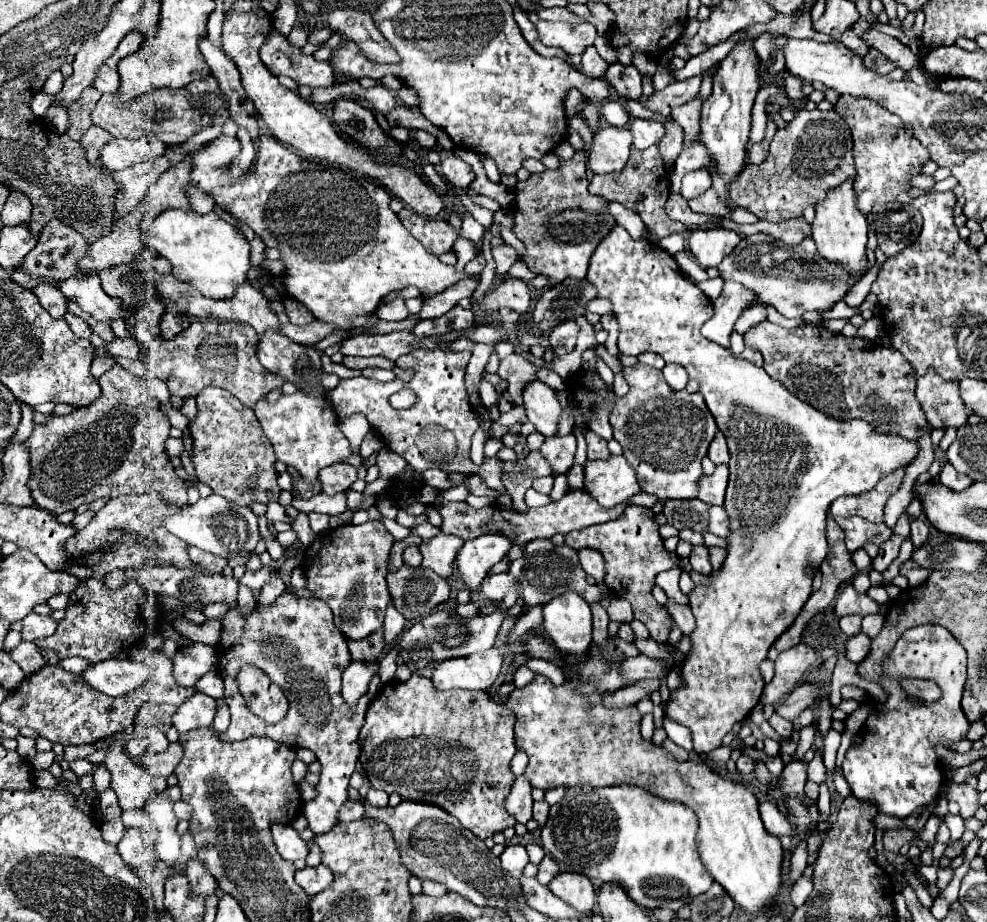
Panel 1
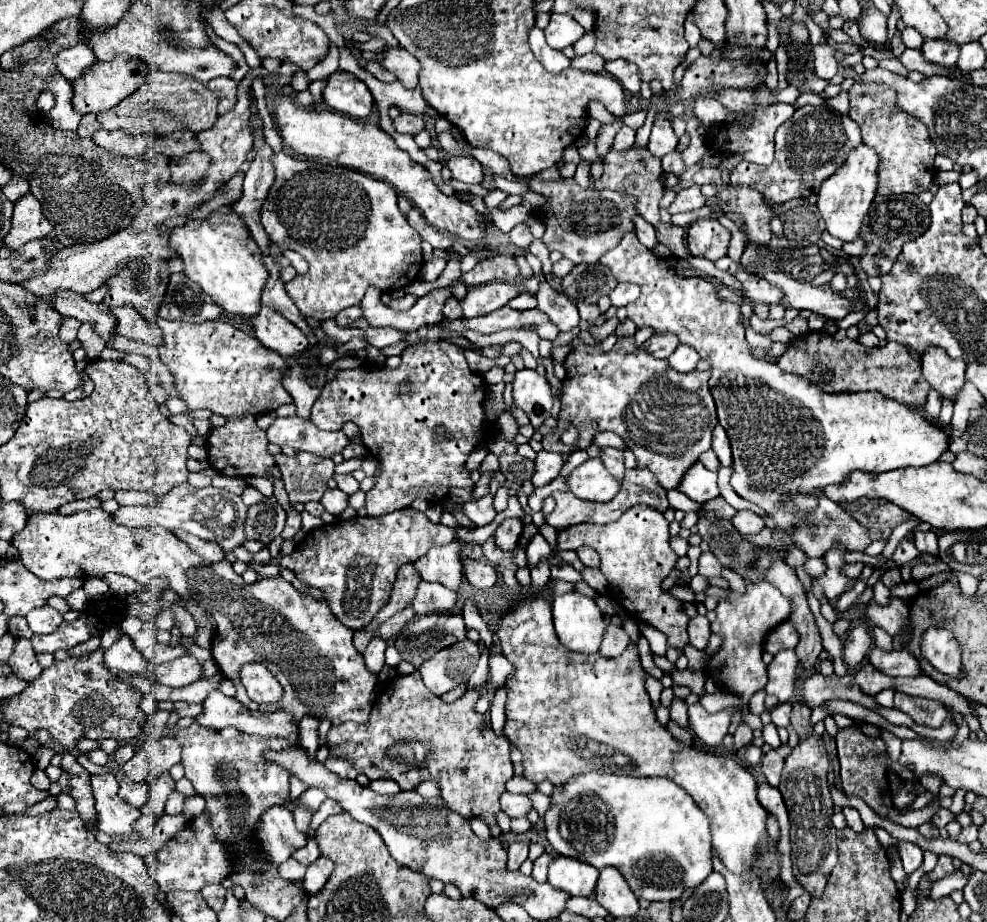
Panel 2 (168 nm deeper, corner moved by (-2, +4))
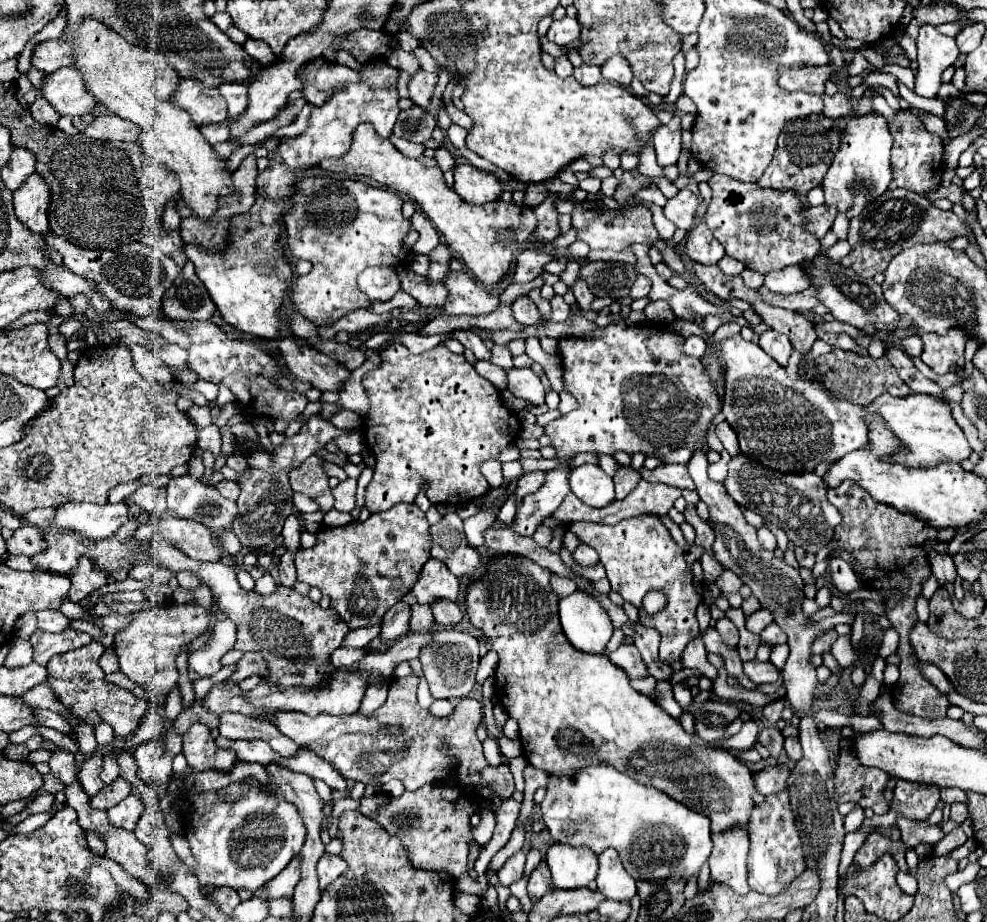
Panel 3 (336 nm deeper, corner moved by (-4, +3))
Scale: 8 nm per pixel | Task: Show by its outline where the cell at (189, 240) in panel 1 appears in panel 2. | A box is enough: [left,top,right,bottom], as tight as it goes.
[170,208,268,316]

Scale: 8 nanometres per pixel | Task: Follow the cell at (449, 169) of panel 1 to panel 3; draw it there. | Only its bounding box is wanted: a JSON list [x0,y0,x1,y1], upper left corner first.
[454,163,504,205]

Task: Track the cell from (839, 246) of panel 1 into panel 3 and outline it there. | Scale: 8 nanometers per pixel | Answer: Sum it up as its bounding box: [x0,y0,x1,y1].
[822,113,892,219]

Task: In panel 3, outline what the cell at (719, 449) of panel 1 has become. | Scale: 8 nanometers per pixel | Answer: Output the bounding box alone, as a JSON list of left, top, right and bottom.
[716,421,740,455]

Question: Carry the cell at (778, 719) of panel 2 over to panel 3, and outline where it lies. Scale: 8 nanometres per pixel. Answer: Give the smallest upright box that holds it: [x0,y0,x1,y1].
[762,699,784,723]

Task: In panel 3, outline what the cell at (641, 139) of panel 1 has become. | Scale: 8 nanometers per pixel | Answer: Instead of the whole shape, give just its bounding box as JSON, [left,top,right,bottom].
[652,115,682,165]

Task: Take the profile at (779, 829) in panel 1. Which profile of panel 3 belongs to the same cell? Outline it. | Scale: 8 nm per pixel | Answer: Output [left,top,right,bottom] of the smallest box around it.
[754,765,790,795]

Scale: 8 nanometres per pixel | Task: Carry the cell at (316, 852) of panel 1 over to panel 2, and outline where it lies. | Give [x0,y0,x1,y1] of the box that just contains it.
[292,838,320,866]

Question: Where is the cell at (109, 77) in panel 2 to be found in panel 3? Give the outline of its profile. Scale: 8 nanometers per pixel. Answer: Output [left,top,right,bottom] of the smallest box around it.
[40,67,96,117]

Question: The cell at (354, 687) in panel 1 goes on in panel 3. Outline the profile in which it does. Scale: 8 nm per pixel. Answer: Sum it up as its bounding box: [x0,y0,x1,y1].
[370,601,410,651]

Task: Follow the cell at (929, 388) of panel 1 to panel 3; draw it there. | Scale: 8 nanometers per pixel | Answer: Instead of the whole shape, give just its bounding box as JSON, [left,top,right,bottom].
[920,327,968,373]

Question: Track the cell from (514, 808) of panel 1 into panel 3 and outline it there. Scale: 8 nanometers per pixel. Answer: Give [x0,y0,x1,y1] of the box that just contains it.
[474,799,520,895]

